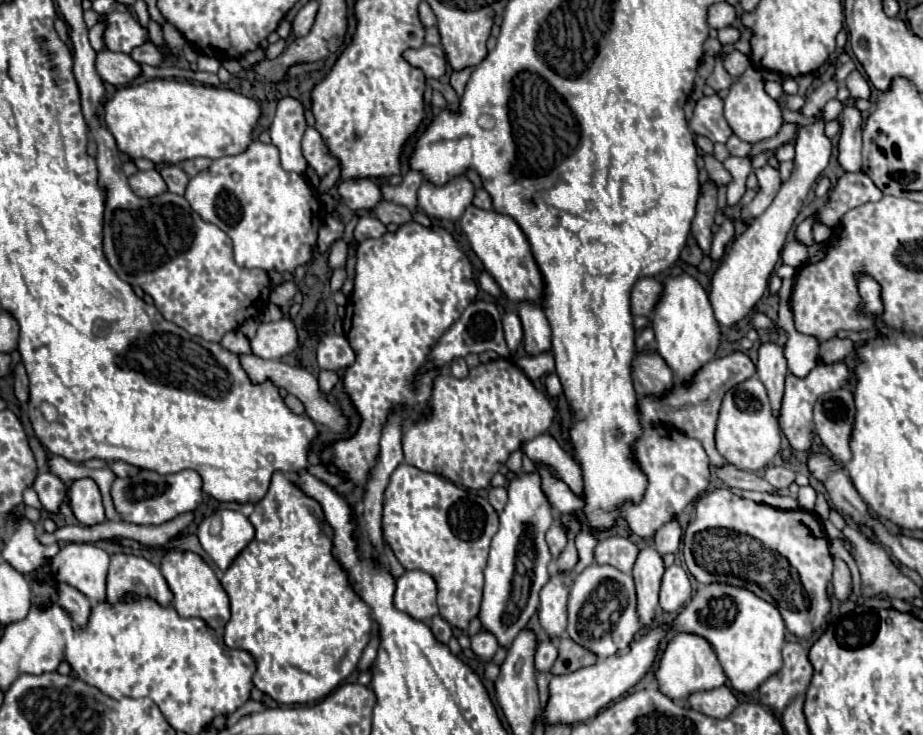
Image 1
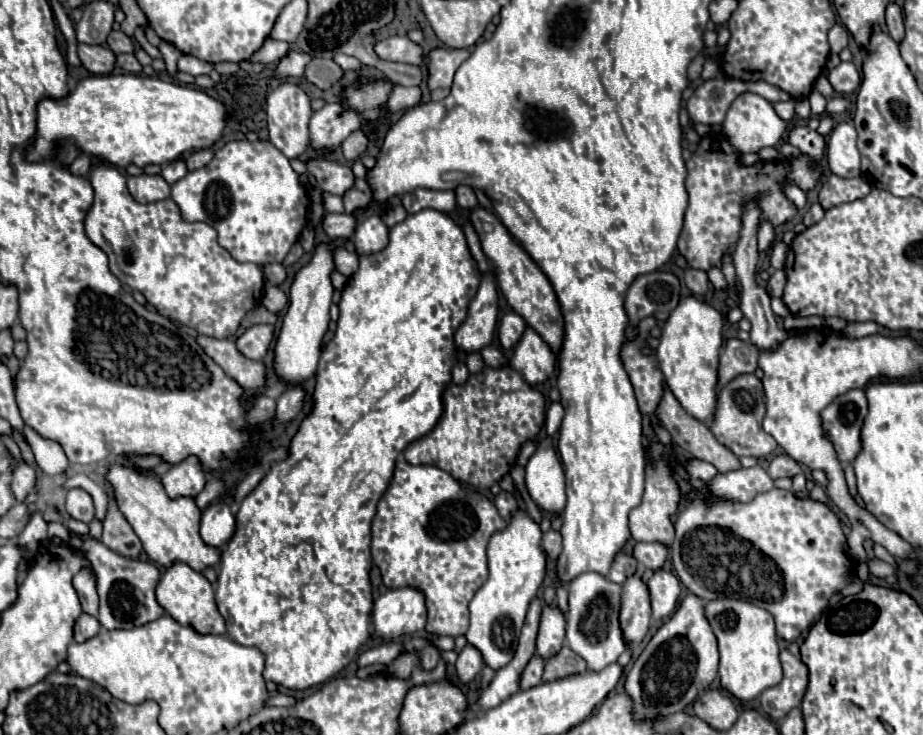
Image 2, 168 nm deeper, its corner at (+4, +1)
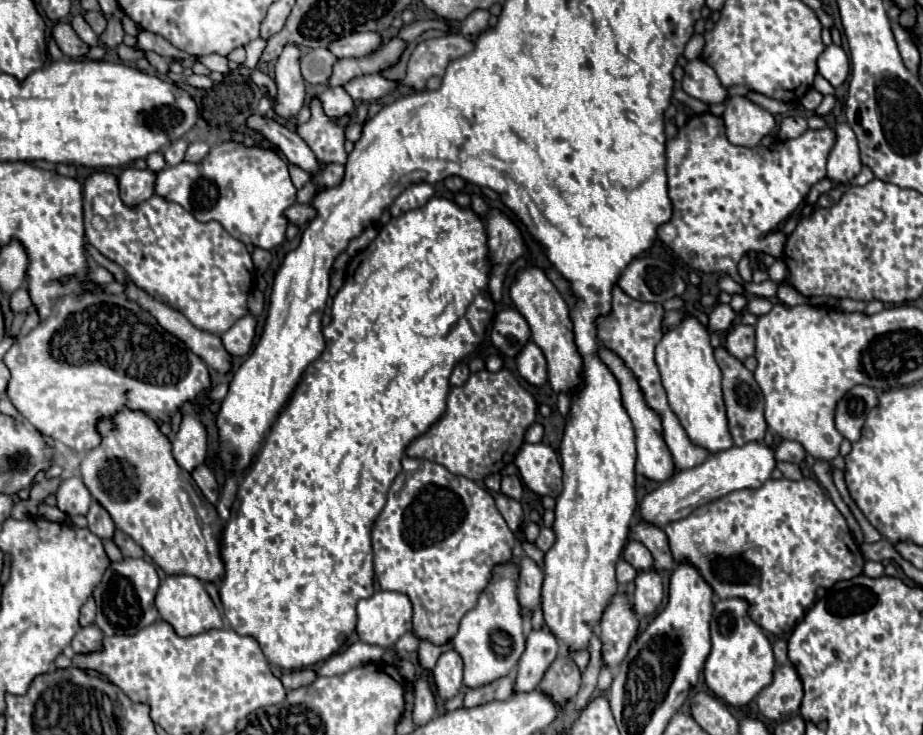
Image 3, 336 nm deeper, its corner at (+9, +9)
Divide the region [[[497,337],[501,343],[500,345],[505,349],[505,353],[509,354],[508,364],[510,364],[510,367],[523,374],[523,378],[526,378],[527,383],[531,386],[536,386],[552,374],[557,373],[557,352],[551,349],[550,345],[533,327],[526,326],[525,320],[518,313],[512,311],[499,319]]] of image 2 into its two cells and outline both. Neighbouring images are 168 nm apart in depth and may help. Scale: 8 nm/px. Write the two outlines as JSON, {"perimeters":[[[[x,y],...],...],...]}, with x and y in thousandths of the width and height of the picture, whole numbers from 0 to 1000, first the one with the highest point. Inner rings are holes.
{"perimeters":[[[[557,423],[549,426],[541,434],[538,459],[543,467],[542,469],[547,475],[547,480],[554,480],[554,476],[560,469],[562,460],[567,457],[569,448],[569,435],[561,426],[557,426]]],[[[570,444],[567,457],[551,480],[550,495],[567,509],[571,521],[581,525],[603,507],[602,482],[577,445]]]]}

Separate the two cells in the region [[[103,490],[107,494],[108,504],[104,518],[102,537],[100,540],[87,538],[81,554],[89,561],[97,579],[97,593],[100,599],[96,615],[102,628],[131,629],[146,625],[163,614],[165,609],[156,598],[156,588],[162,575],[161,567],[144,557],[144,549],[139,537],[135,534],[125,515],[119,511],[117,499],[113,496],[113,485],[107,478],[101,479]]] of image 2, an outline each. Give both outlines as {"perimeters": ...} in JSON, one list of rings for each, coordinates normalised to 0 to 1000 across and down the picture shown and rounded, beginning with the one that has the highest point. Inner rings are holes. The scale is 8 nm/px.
{"perimeters":[[[[116,650],[109,652],[112,667],[116,672],[117,686],[113,705],[108,736],[120,750],[138,759],[155,761],[156,747],[151,731],[146,727],[135,701],[129,695],[127,679],[122,675],[122,660]]],[[[94,732],[88,744],[88,754],[96,763],[105,788],[105,807],[108,815],[104,837],[111,854],[142,856],[146,852],[158,850],[177,835],[179,829],[172,823],[169,814],[169,800],[176,782],[174,771],[159,759],[148,762],[133,758],[120,750],[108,735]]]]}

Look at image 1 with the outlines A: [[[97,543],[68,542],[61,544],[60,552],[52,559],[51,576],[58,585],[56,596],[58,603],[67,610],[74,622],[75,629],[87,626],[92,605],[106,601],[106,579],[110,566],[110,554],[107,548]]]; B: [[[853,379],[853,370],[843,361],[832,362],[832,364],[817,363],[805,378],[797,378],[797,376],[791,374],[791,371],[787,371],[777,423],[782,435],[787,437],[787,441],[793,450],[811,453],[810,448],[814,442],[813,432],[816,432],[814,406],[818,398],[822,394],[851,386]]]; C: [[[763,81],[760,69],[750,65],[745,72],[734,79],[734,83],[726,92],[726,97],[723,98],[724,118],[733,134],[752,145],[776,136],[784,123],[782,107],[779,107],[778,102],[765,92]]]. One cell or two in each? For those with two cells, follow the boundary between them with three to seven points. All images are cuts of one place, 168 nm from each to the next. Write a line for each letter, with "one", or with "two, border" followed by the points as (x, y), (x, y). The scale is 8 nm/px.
A: two, border (57, 584), (62, 582), (72, 585), (86, 597), (91, 605)
B: one
C: one

